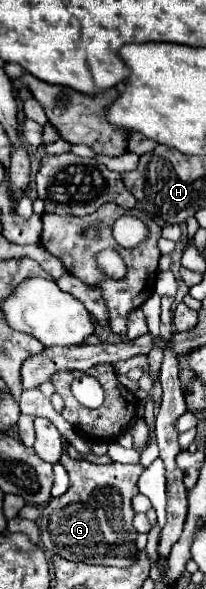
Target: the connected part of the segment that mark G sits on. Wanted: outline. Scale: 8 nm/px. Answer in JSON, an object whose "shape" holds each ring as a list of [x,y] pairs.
{"shape":[[[64,442],[61,464],[65,466],[69,474],[69,490],[59,496],[51,498],[47,506],[41,512],[41,542],[45,550],[59,554],[65,560],[77,560],[85,564],[105,564],[105,566],[129,566],[135,560],[137,548],[135,548],[135,538],[137,532],[131,524],[133,520],[133,508],[131,508],[131,498],[137,494],[137,478],[143,472],[141,464],[109,464],[109,466],[97,466],[89,464],[87,460],[73,460],[67,456],[65,449],[68,445]]]}

